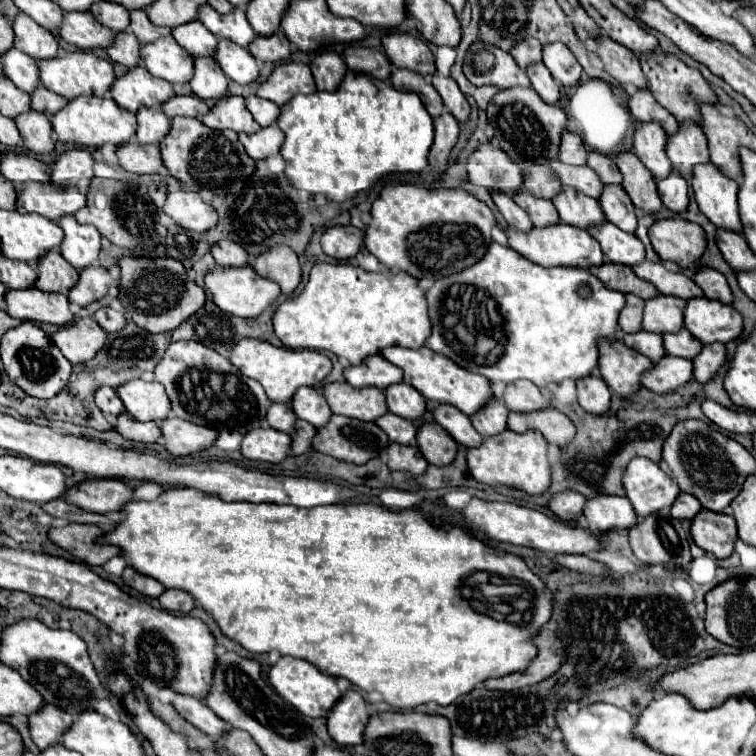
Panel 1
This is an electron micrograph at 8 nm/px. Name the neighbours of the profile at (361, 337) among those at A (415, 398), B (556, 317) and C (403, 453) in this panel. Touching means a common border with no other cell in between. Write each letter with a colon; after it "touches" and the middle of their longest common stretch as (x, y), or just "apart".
A: apart
B: touches (428, 316)
C: apart

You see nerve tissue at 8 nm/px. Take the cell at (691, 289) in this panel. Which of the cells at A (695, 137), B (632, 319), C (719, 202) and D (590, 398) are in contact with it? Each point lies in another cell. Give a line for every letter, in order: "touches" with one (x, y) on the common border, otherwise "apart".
A: apart
B: apart
C: apart
D: apart

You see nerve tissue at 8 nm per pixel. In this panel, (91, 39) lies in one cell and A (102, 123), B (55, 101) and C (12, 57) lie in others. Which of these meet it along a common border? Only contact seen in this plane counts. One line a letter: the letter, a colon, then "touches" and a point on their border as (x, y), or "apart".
A: apart
B: apart
C: apart

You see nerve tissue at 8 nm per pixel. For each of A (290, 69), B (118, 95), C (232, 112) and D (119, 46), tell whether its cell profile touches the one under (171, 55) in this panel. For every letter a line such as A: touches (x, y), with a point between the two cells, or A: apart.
A: apart
B: touches (155, 76)
C: apart
D: touches (139, 54)

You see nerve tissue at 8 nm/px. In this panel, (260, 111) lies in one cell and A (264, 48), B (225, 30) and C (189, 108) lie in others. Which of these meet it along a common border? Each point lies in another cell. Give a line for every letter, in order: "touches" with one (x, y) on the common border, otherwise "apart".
A: apart
B: apart
C: apart

